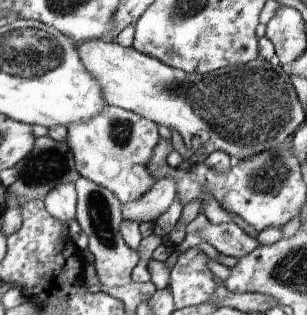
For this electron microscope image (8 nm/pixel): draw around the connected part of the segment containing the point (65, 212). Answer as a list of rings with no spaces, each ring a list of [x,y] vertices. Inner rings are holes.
[[[68,181],[58,187],[54,187],[50,193],[44,197],[47,211],[60,223],[64,223],[66,228],[76,215],[77,191],[75,182]]]

